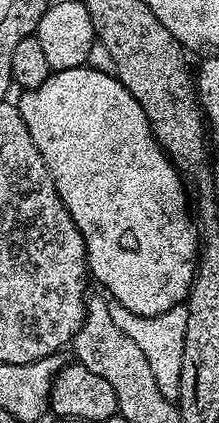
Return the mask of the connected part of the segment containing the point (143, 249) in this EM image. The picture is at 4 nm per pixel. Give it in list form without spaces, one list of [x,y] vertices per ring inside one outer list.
[[[88,65],[68,68],[67,70],[55,70],[48,76],[48,80],[44,80],[44,84],[40,84],[35,90],[25,91],[21,96],[23,98],[17,99],[16,102],[18,111],[24,116],[24,124],[28,124],[28,132],[56,184],[56,192],[60,196],[64,208],[68,208],[76,228],[80,228],[80,236],[86,245],[86,265],[93,281],[95,278],[107,290],[105,293],[113,301],[124,304],[124,308],[128,308],[128,312],[140,316],[156,316],[168,312],[173,306],[183,305],[186,297],[190,294],[194,279],[194,265],[198,262],[198,247],[200,245],[198,232],[192,221],[192,210],[188,205],[186,188],[182,184],[182,178],[170,157],[162,151],[162,145],[154,139],[150,122],[144,116],[140,104],[136,104],[136,100],[122,87],[113,74],[96,72]]]

